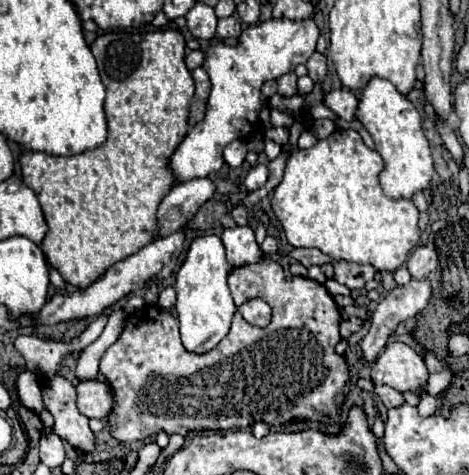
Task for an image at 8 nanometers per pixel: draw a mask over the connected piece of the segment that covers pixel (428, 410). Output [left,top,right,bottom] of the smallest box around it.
[418,392,438,418]

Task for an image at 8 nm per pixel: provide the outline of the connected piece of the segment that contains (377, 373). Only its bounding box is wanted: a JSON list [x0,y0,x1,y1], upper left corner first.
[372,342,428,392]

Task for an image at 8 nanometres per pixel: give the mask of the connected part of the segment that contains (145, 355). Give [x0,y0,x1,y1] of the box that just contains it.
[100,256,350,442]

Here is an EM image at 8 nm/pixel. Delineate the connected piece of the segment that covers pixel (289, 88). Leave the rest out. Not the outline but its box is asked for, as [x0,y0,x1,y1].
[278,72,298,96]

